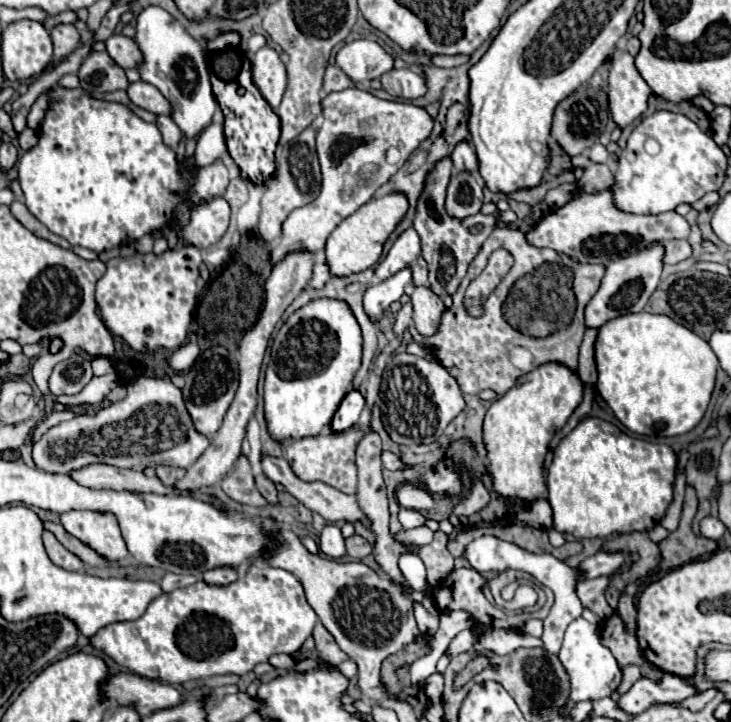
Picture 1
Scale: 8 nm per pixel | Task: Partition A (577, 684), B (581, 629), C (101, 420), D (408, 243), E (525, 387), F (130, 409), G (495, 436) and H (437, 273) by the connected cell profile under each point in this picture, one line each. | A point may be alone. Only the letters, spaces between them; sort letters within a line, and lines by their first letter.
A B
C F
D
E G
H

